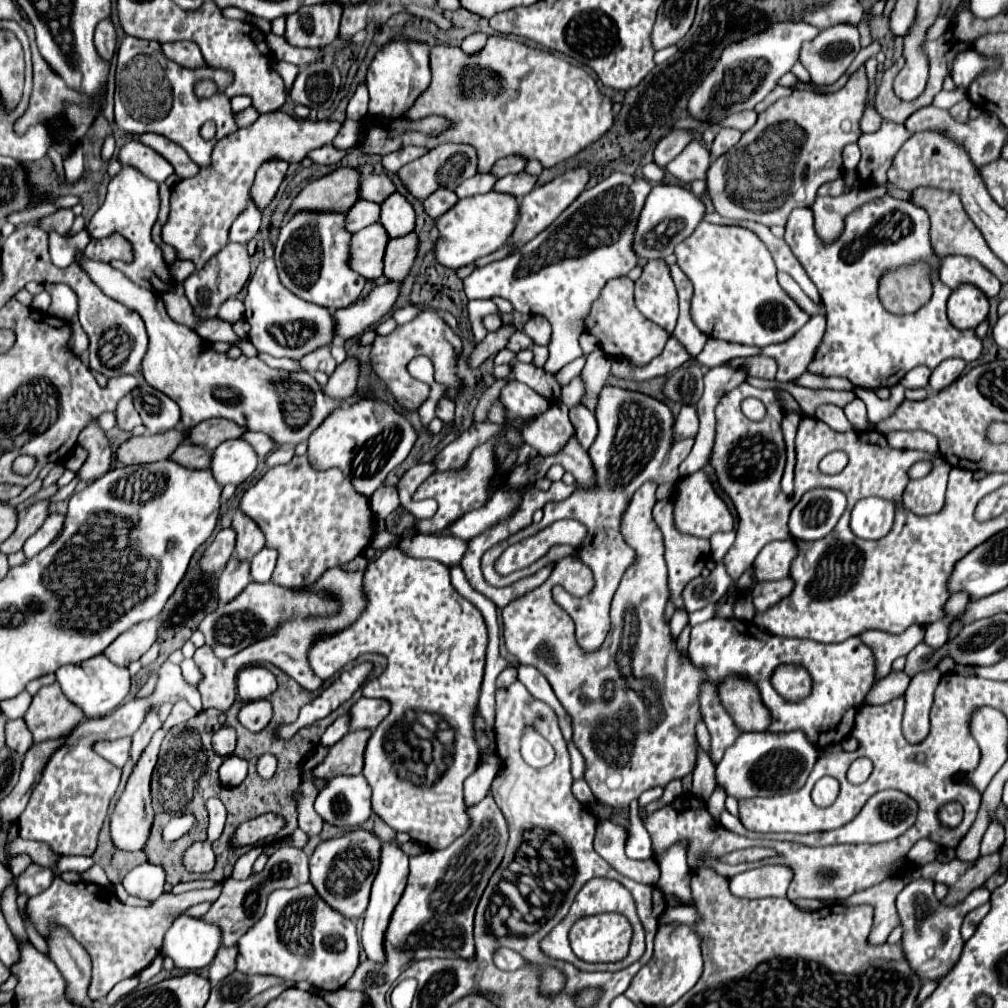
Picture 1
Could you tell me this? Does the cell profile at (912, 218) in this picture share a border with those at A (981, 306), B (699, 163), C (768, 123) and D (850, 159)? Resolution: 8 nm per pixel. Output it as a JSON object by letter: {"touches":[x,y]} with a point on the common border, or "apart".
{"A":{"touches":[948,317]},"B":"apart","C":{"touches":[793,210]},"D":"apart"}

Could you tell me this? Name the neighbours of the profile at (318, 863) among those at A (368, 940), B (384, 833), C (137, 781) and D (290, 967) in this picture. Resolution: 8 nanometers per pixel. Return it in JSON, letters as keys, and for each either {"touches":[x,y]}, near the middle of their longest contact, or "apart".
{"A":{"touches":[374,879]},"B":{"touches":[377,836]},"C":"apart","D":{"touches":[329,904]}}

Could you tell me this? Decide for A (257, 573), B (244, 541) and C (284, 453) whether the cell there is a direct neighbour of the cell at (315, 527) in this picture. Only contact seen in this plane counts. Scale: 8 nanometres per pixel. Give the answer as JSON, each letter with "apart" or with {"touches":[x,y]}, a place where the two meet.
{"A":{"touches":[276,559]},"B":{"touches":[256,524]},"C":{"touches":[282,464]}}

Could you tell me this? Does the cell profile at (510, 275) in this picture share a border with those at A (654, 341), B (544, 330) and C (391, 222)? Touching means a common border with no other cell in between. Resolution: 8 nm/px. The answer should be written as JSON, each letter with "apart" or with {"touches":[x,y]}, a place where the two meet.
{"A":{"touches":[598,297]},"B":{"touches":[549,324]},"C":"apart"}

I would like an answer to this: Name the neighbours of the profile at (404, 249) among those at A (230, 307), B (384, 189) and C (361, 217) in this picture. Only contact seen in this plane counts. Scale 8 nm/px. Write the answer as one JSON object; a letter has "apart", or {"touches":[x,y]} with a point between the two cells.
{"A":"apart","B":"apart","C":"apart"}

